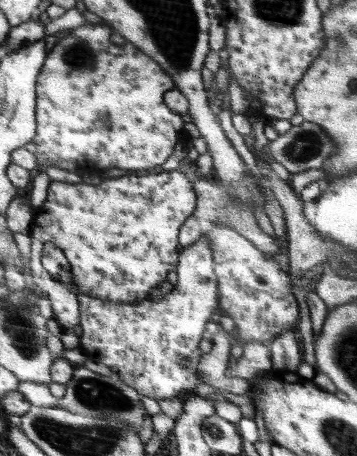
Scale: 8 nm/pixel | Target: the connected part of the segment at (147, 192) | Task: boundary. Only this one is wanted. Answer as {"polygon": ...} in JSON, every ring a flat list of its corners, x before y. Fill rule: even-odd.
{"polygon":[[180,170,156,173,139,172,132,177,118,177,104,181,102,185,90,183,51,182,50,197,39,208,34,209,32,226,31,282,36,283,52,300,56,320,63,330,81,325,80,293,114,303,140,303,150,293,164,285,172,271,178,271,181,262,181,229,198,209,198,192,195,184],[54,243,62,249,72,265,74,285,66,285,52,277,42,267,44,245]]}

